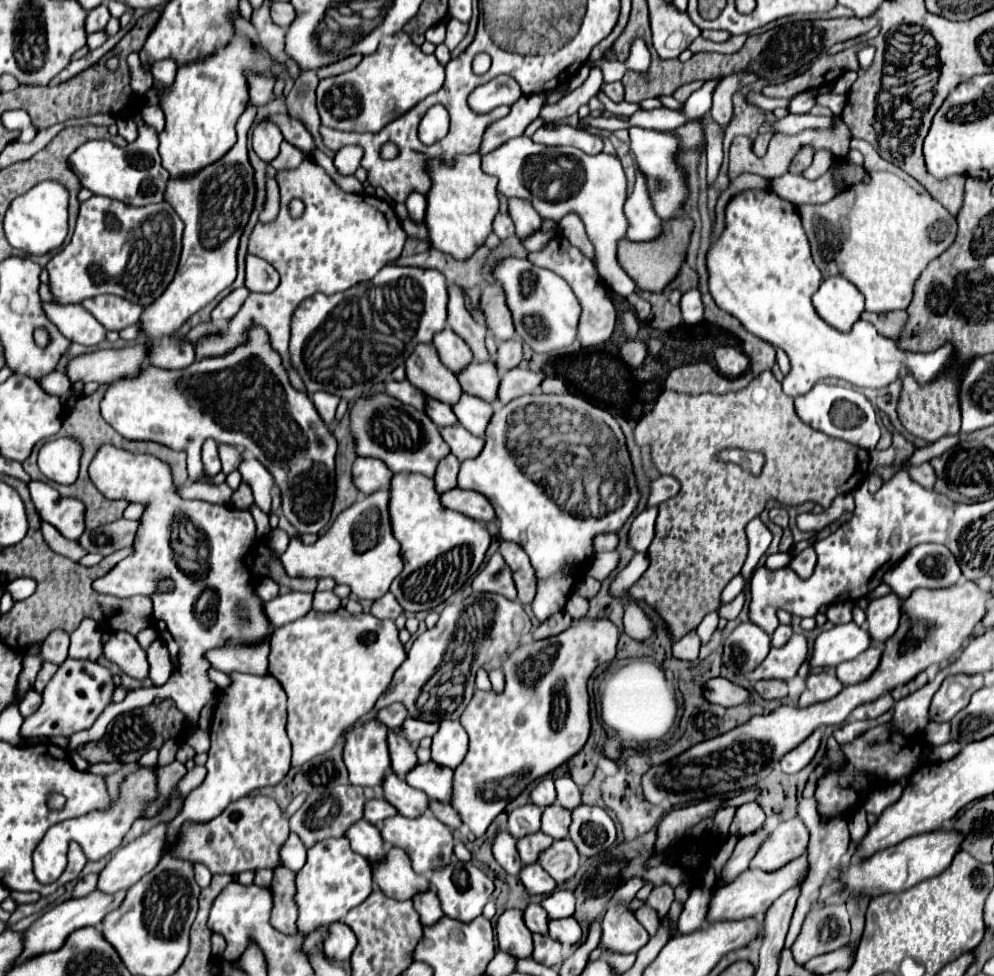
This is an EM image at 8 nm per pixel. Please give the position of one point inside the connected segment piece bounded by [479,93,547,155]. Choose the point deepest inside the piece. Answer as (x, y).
(527, 109)

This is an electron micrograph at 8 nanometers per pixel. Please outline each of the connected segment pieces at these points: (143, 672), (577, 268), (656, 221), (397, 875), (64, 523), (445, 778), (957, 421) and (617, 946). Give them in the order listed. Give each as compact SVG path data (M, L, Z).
M125 631L111 633L109 643L103 647L103 655L111 663L117 663L119 669L133 679L147 679L149 677L147 653L141 649L137 639Z
M555 237L543 251L539 253L529 253L527 257L533 265L537 267L543 267L543 269L549 269L553 273L557 273L559 277L563 277L569 287L573 289L573 293L577 295L581 307L583 307L583 313L581 313L581 319L579 319L579 333L577 333L577 339L581 341L583 347L593 347L593 345L599 345L599 343L605 343L613 329L615 329L615 321L617 321L617 311L615 311L615 305L613 301L609 299L607 295L607 289L605 289L605 283L603 279L597 275L595 271L595 265L591 263L591 259L587 259L577 247L573 247L565 237Z
M637 167L637 183L633 195L629 195L625 203L625 215L629 217L629 231L627 239L645 243L647 239L655 239L661 235L663 219L653 211L653 199L647 187L645 175L641 175Z
M401 849L387 853L387 861L373 869L373 881L385 895L397 901L411 901L415 895L431 889L429 879L413 871L409 857Z
M31 481L31 499L43 521L51 523L63 537L79 541L85 533L85 505L79 499L63 497L43 481Z
M433 761L419 763L407 775L407 783L415 789L421 789L431 801L447 803L453 795L453 769L441 767Z
M949 371L941 379L929 383L927 387L917 385L911 377L903 379L903 395L899 401L899 419L905 425L905 429L921 439L937 441L945 435L957 435L961 425L961 413L959 413L959 399L957 399L957 371Z
M641 877L631 879L621 889L617 889L617 895L613 895L613 899L607 905L607 911L601 919L603 927L601 943L609 951L637 953L649 941L649 933L641 927L641 923L629 909L629 903L635 899L641 885L643 885Z

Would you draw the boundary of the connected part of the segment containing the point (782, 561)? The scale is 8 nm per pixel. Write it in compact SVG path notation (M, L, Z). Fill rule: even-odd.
M775 553L775 555L769 555L769 557L767 557L765 567L767 567L767 569L779 569L779 567L789 565L789 561L791 561L791 555L789 555L789 553Z

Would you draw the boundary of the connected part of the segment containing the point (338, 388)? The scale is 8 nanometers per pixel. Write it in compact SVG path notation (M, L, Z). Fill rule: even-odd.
M387 265L369 283L359 283L331 297L317 293L305 299L293 313L289 363L293 369L299 371L309 395L313 395L315 391L327 391L351 401L361 393L369 391L375 383L385 381L395 367L399 367L401 363L405 363L405 359L409 359L409 355L415 351L419 343L433 341L433 335L445 327L447 289L449 287L445 275L435 269Z

